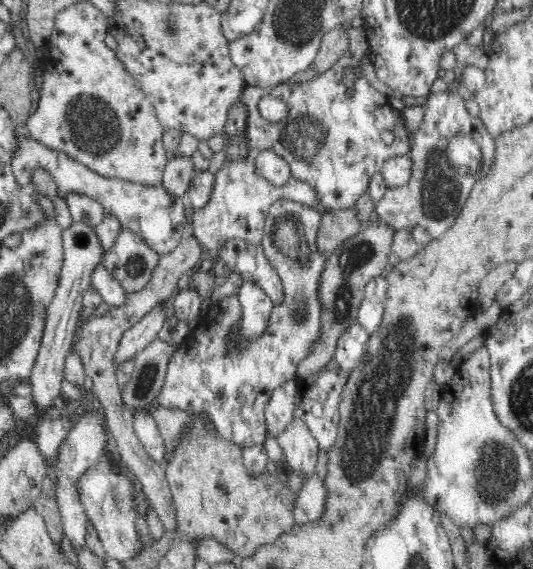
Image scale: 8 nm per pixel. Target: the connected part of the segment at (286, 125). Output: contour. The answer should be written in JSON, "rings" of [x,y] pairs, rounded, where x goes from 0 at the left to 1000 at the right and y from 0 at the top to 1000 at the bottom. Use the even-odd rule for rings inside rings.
{"rings":[[[660,47],[649,56],[655,65],[653,88],[608,130],[563,146],[555,144],[546,151],[540,144],[508,149],[501,155],[462,151],[448,169],[462,195],[460,241],[469,276],[478,279],[495,262],[508,260],[529,279],[537,279],[544,290],[548,311],[574,318],[582,330],[593,336],[600,367],[614,364],[630,371],[664,364],[672,348],[689,337],[694,311],[709,304],[728,279],[764,272],[769,264],[769,236],[762,228],[760,213],[754,202],[737,197],[728,170],[717,169],[698,149],[690,151],[687,141],[662,144],[662,158],[653,158],[653,153],[645,149],[645,142],[642,142],[645,123],[659,116],[659,120],[675,125],[679,98],[694,88],[692,69],[681,47]],[[679,144],[687,148],[683,155],[675,155]],[[497,169],[518,170],[537,179],[540,206],[535,211],[503,216],[492,207],[484,181]],[[720,228],[739,234],[739,248],[732,255],[720,253],[720,243],[717,243]]]}

